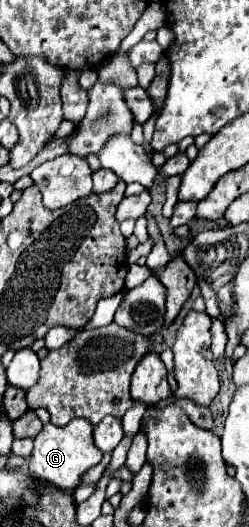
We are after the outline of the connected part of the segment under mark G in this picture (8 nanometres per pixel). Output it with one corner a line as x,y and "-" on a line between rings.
74,418
66,428
46,424
34,438
34,454
30,458
30,474
60,490
76,490
82,476
102,460
102,452
94,446
92,424
84,418

